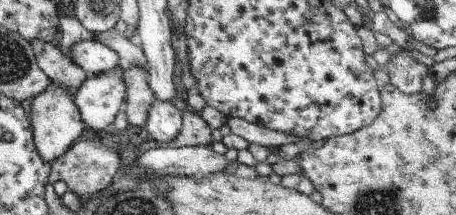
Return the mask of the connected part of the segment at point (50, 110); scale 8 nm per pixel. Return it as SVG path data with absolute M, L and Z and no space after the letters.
M50 82L46 90L31 100L31 116L28 120L32 142L42 162L53 163L53 160L62 156L73 145L77 137L82 133L87 133L77 108L73 105L72 98L73 95Z

